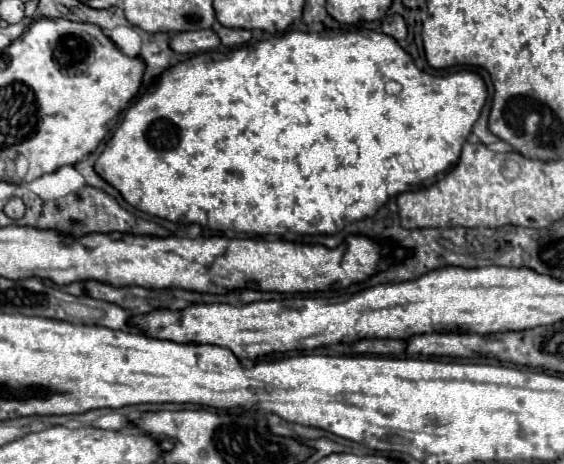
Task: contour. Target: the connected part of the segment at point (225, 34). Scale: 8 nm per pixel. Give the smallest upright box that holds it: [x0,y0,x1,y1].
[217,26,253,48]

